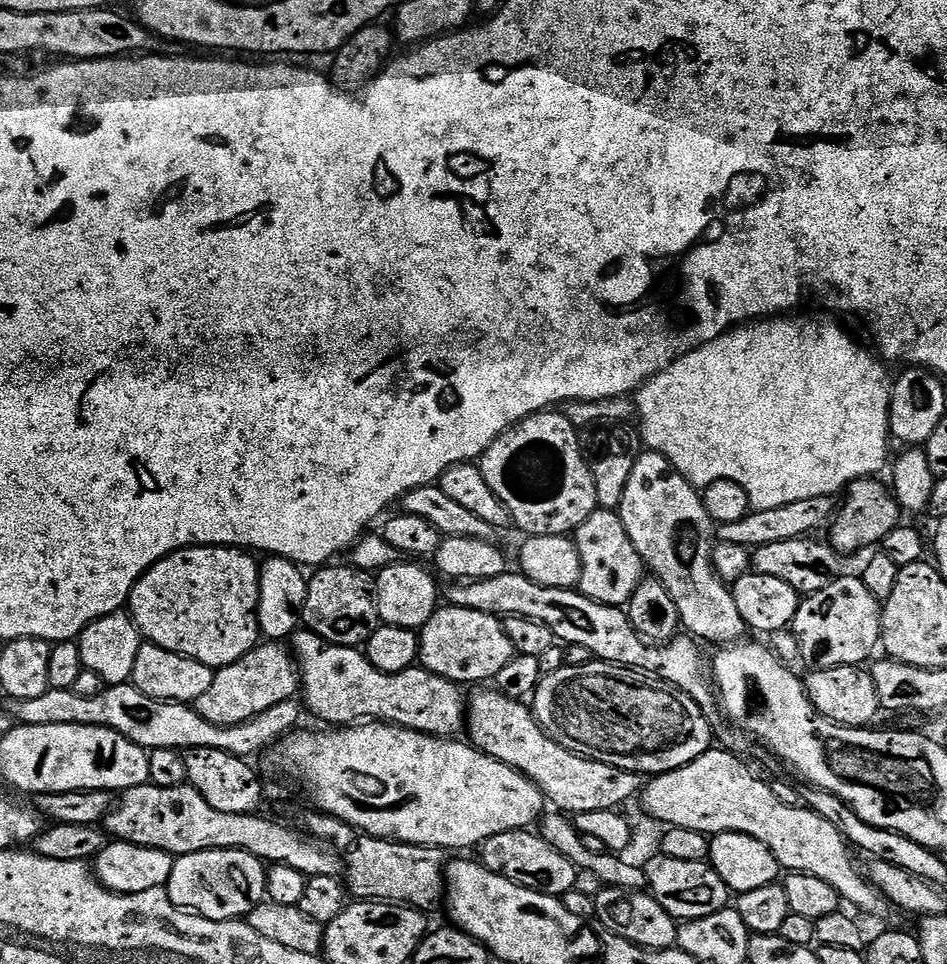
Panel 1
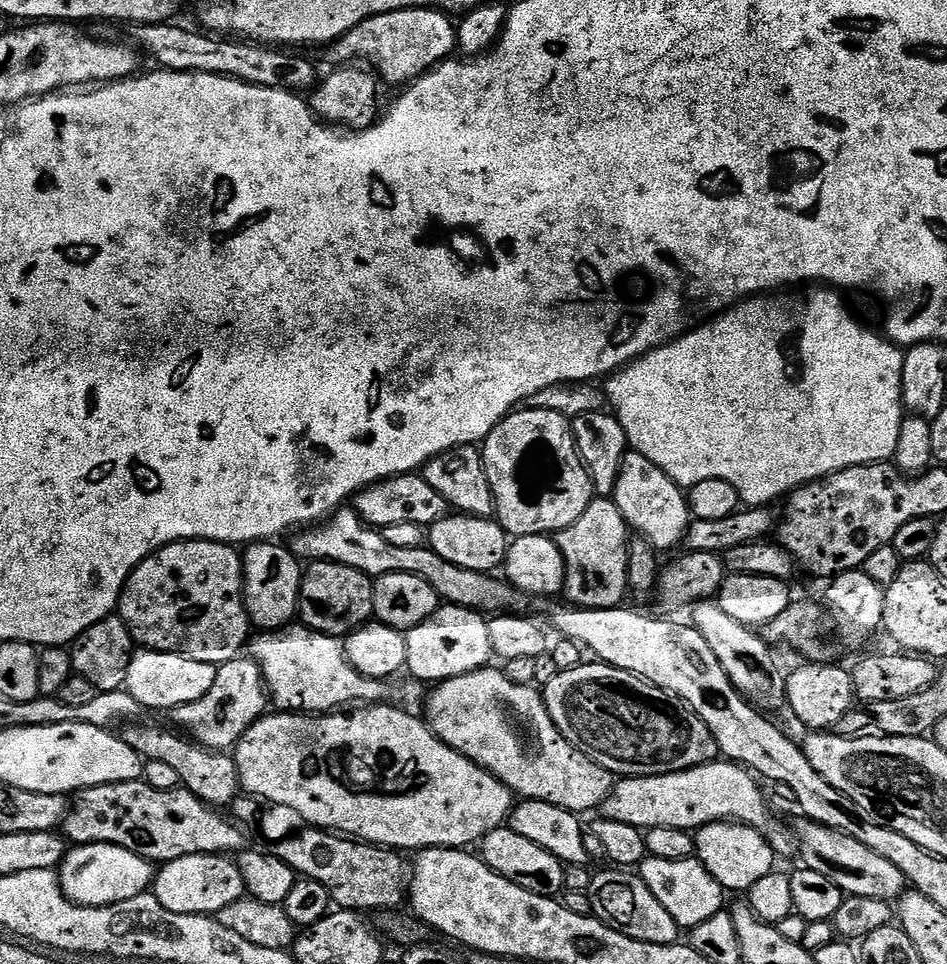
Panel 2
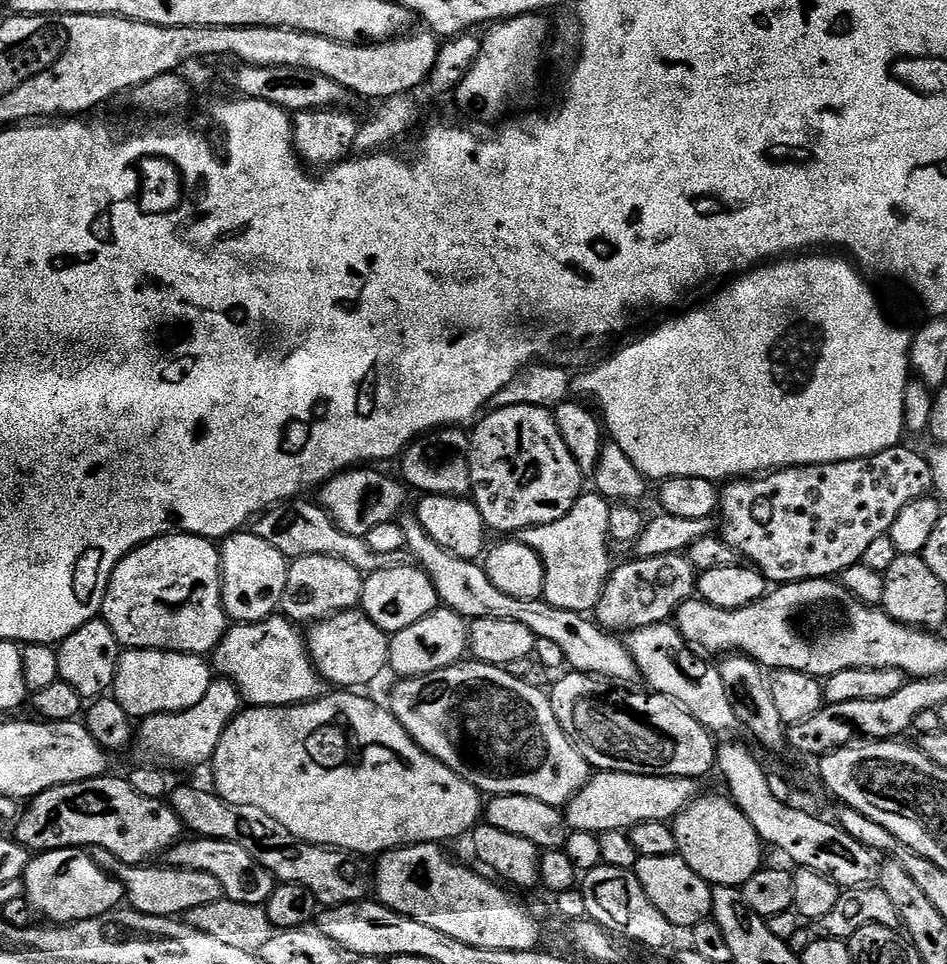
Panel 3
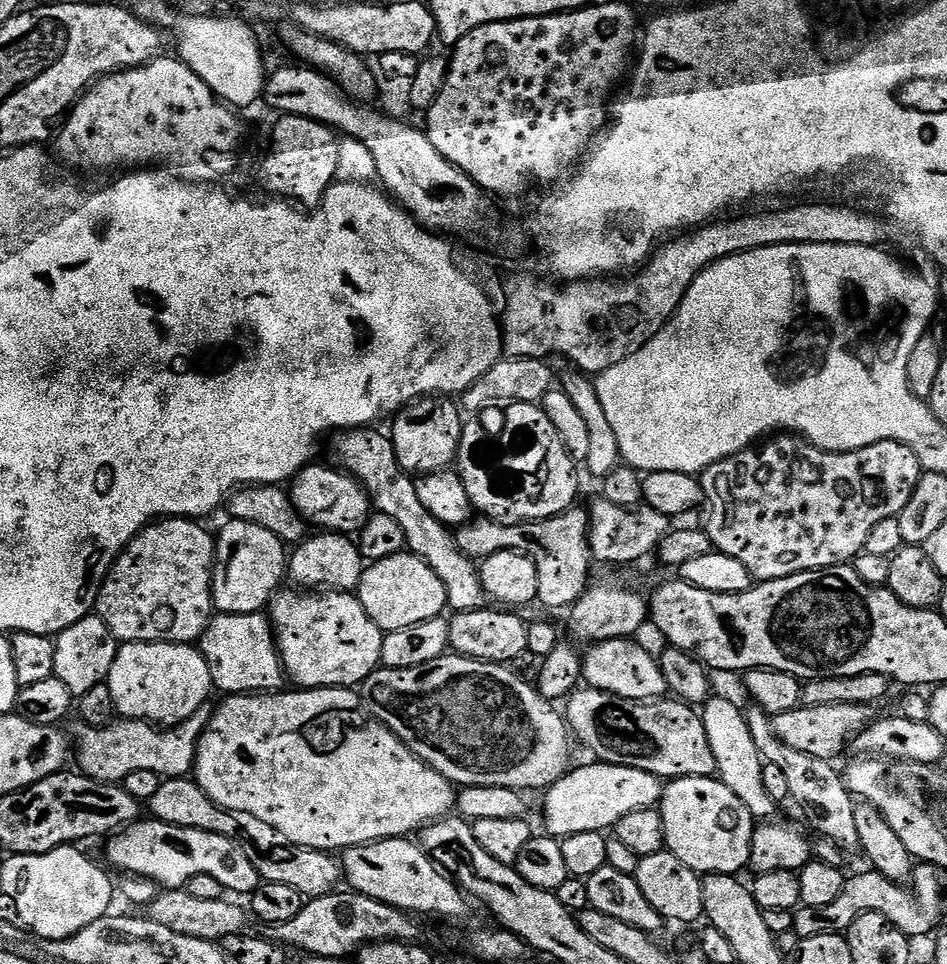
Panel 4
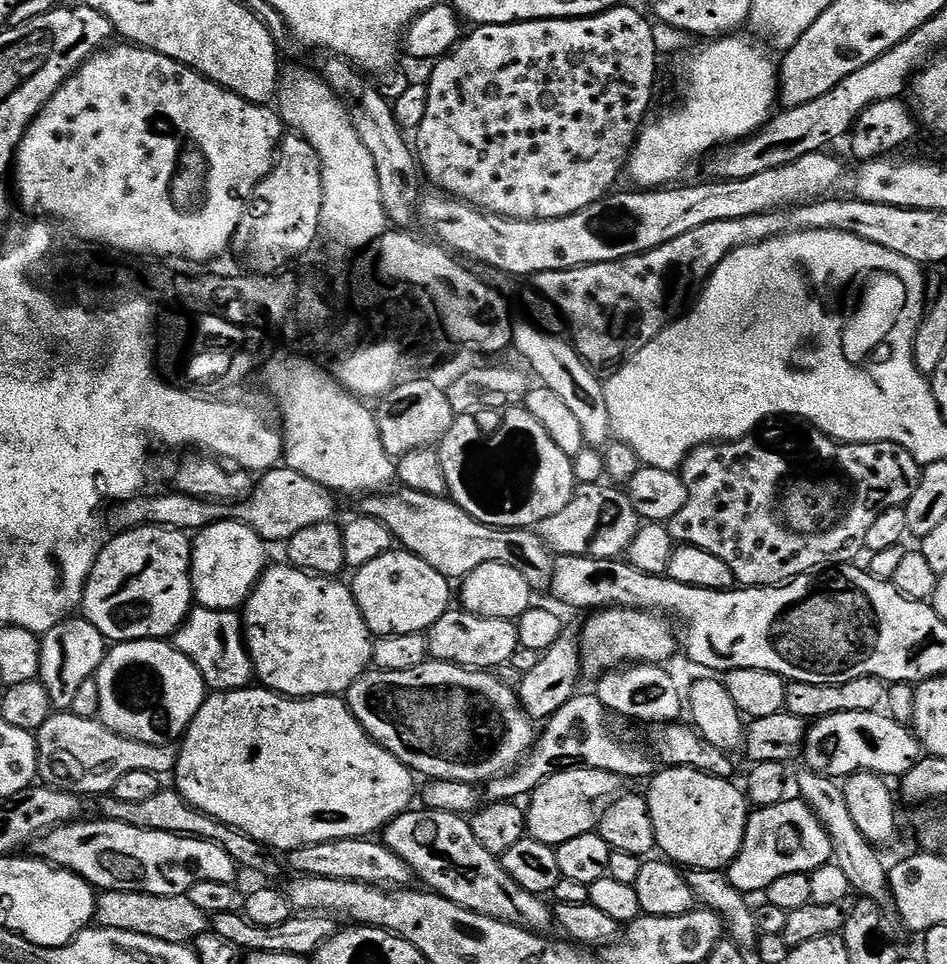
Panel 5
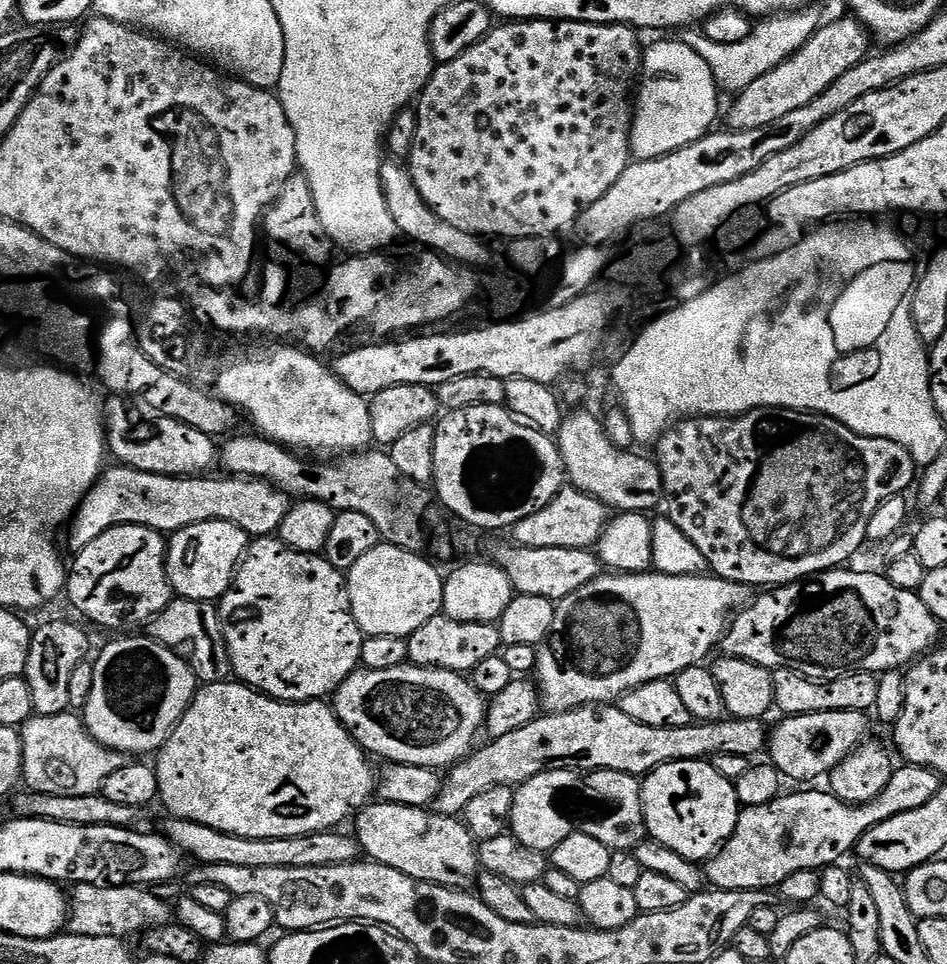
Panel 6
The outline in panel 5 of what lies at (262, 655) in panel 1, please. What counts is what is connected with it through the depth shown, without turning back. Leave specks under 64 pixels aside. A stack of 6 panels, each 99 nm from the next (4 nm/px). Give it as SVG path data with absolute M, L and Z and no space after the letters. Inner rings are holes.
M60 710L52 715L35 733L35 738L40 763L39 779L49 788L75 792L84 798L99 798L111 793L118 778L134 770L150 770L154 775L164 778L176 766L175 747L120 736L101 724L99 719L78 718L70 710Z

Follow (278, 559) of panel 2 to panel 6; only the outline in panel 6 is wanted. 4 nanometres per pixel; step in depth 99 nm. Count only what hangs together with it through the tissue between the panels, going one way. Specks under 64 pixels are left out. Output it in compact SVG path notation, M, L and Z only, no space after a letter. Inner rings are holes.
M198 522L194 526L186 526L182 530L171 533L168 545L168 581L172 584L173 593L186 600L219 601L228 593L236 570L247 552L250 538L234 522Z

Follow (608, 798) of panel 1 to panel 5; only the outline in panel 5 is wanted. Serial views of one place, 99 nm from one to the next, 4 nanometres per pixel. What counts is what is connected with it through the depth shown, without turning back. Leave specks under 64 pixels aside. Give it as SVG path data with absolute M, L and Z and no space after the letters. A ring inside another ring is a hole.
M429 659L427 662L414 666L410 670L402 670L401 672L369 670L349 686L346 699L348 701L348 709L352 711L354 718L364 727L368 735L377 740L386 750L390 750L407 768L412 769L413 773L419 774L421 777L424 775L424 778L433 780L457 780L458 782L480 786L489 780L496 779L497 776L507 776L531 752L538 735L537 725L525 712L525 708L520 703L513 685L503 684L496 676L499 675L493 674L488 670L463 668L457 664L447 664L441 660Z

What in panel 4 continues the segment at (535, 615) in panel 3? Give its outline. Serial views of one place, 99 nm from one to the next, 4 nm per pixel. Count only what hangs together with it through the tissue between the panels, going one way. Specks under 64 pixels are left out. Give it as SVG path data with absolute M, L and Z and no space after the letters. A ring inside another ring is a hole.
M348 430L336 440L336 456L339 467L348 475L356 477L360 485L368 491L375 511L386 514L402 526L404 547L412 555L422 558L434 574L438 574L442 586L446 586L447 607L453 613L473 612L485 607L486 597L480 581L477 561L462 554L453 533L442 522L438 522L422 506L418 499L416 480L398 462L391 439L380 432L372 430ZM635 639L606 640L593 643L583 653L583 683L590 688L597 688L603 692L614 694L618 698L638 700L641 702L655 702L665 699L670 689L664 672L660 668L660 661L655 655L651 656Z

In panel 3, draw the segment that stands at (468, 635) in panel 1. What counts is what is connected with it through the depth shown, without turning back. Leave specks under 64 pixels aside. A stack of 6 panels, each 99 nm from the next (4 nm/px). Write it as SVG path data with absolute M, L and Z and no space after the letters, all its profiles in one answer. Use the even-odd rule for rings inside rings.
M440 606L426 618L414 622L414 626L406 626L406 630L395 633L389 639L388 668L396 671L400 678L421 676L461 663L468 651L468 624L464 617Z

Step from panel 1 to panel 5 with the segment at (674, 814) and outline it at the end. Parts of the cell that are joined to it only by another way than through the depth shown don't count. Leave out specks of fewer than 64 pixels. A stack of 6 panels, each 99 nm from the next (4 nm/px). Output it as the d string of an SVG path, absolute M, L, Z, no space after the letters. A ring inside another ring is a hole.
M564 768L546 778L532 792L530 803L526 808L526 832L529 837L543 844L553 846L570 842L578 834L597 831L598 812L596 803L599 800L617 797L620 793L621 777L606 770L593 768Z

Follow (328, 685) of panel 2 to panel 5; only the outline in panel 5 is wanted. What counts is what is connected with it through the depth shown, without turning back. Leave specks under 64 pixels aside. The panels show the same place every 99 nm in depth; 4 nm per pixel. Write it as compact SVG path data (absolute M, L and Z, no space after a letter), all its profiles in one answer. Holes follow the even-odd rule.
M193 607L184 620L184 625L176 631L174 646L204 676L204 683L212 692L233 692L247 688L253 683L254 669L252 656L242 631L242 620L235 611L219 612L209 608Z

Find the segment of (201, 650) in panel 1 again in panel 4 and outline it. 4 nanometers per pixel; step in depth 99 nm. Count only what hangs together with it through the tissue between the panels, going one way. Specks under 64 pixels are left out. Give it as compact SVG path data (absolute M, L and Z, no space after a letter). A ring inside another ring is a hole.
M164 518L144 529L139 536L132 539L127 548L120 553L119 558L108 571L108 577L100 588L98 601L98 614L106 622L106 626L112 631L113 636L120 642L135 642L137 644L190 644L195 645L202 633L208 629L208 624L214 615L212 602L212 566L216 563L216 541L213 533L208 533L203 528L203 523L192 518Z

